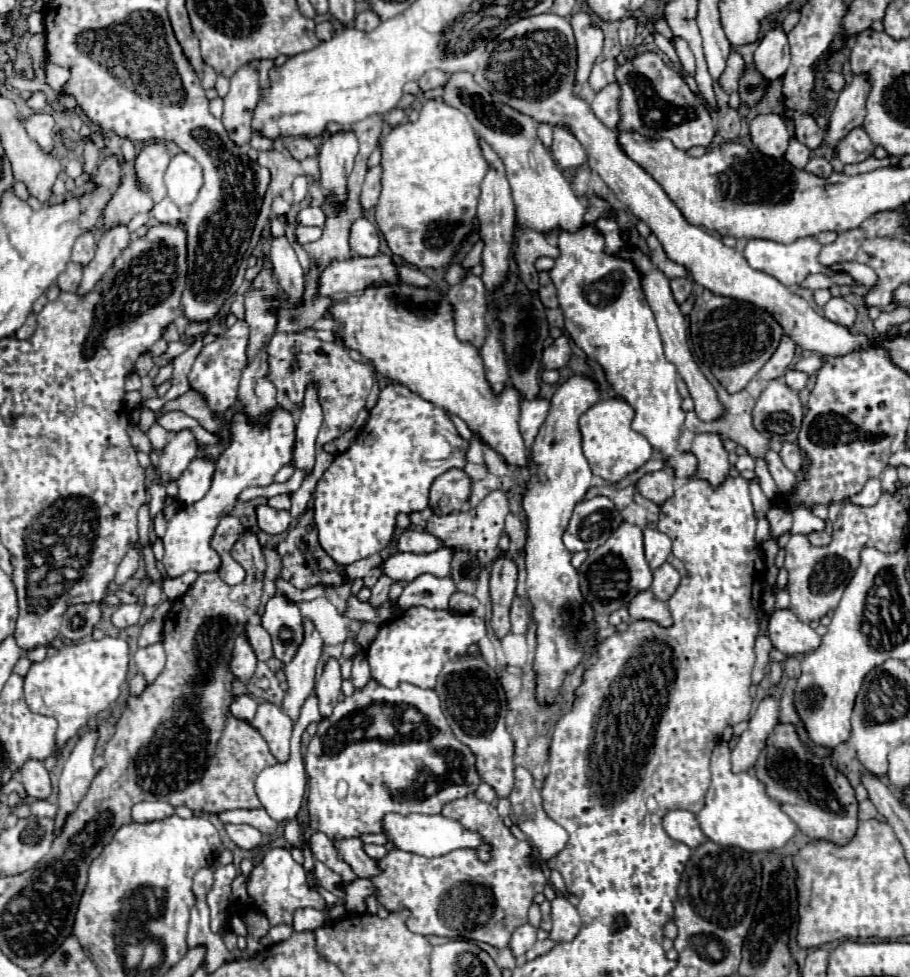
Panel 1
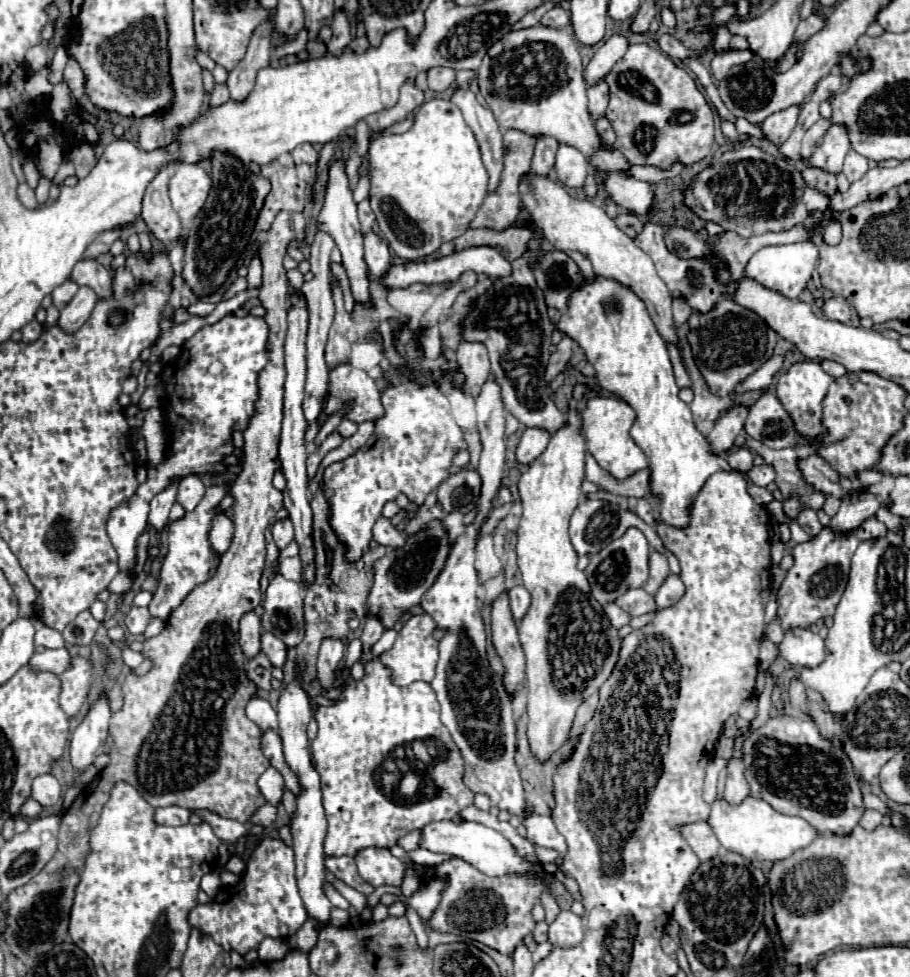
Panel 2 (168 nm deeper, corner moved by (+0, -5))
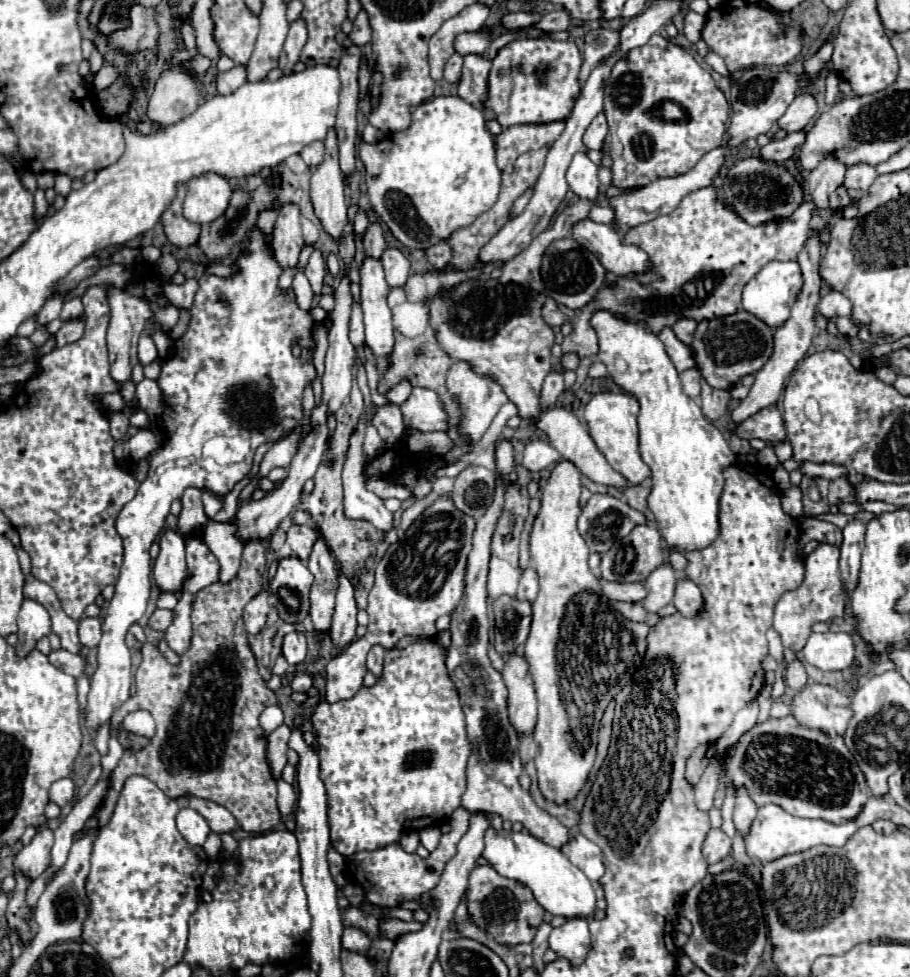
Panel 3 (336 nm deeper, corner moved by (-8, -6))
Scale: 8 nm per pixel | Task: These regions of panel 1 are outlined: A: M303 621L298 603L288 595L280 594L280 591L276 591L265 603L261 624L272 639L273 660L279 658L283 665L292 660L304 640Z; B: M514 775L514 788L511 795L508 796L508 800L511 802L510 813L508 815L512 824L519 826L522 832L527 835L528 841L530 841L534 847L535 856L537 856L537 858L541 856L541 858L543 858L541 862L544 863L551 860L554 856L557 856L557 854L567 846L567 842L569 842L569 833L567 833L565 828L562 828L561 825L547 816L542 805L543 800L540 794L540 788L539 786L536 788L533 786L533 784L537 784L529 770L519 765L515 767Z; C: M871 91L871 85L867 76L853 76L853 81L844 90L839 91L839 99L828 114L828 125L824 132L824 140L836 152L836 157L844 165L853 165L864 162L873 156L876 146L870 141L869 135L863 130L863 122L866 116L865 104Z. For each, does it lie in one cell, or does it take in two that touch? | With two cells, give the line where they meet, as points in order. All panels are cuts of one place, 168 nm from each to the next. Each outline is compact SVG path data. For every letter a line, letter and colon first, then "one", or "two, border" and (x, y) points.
A: one
B: one
C: two, border (861, 127), (857, 126), (854, 128), (836, 146), (835, 151)

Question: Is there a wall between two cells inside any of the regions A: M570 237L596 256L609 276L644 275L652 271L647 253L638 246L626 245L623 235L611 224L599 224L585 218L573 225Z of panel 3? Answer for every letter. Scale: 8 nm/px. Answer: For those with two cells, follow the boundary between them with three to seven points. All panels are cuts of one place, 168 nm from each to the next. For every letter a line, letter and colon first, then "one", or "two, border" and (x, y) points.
A: one

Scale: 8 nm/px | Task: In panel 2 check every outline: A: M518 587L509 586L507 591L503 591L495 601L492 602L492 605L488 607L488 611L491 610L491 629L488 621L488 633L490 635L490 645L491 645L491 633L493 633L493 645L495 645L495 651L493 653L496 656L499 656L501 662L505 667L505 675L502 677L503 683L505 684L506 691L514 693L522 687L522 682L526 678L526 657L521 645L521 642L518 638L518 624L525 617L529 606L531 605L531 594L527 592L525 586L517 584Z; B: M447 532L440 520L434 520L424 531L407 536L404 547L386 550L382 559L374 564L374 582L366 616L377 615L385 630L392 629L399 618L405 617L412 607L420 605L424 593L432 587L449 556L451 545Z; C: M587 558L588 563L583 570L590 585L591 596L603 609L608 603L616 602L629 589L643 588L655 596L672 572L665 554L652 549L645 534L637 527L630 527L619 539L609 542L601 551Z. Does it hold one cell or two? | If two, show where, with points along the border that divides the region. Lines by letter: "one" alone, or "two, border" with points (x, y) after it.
A: two, border (508, 590), (510, 613), (517, 624)
B: one
C: two, border (651, 548), (647, 558), (647, 572), (649, 575), (643, 587)

